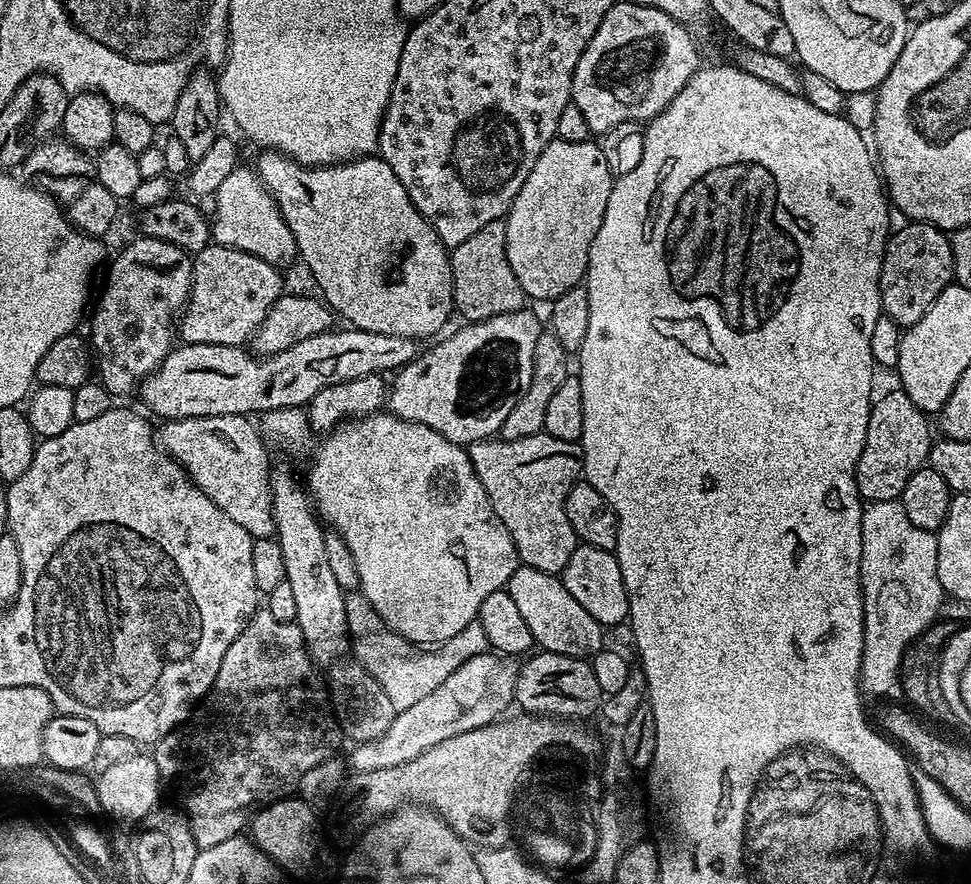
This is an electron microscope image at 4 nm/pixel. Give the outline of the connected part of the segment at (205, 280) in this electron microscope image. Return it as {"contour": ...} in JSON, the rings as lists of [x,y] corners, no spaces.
{"contour":[[[209,242],[194,256],[192,292],[178,320],[179,339],[186,344],[247,345],[252,335],[256,333],[256,327],[262,322],[262,318],[266,318],[274,302],[285,291],[280,271],[277,265],[266,262],[254,254],[246,254],[242,250],[234,250],[215,242]]]}

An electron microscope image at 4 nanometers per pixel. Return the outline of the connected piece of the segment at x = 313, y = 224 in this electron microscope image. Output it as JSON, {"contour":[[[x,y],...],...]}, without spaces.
{"contour":[[[264,150],[259,153],[261,156],[256,160],[255,175],[260,177],[261,184],[268,189],[269,196],[276,200],[276,206],[280,210],[280,219],[283,227],[290,233],[291,243],[300,251],[300,256],[304,259],[304,264],[308,267],[310,275],[316,279],[316,284],[320,287],[319,295],[335,312],[351,327],[361,328],[374,334],[398,334],[404,338],[410,338],[417,342],[423,342],[427,336],[432,336],[435,332],[445,331],[444,323],[451,316],[454,316],[454,305],[452,303],[452,262],[449,249],[438,238],[438,234],[426,222],[424,215],[416,209],[414,202],[406,194],[406,186],[398,182],[398,174],[390,170],[390,166],[379,155],[362,156],[359,160],[345,160],[343,164],[321,164],[319,166],[305,166],[285,156],[282,152],[275,150]]]}

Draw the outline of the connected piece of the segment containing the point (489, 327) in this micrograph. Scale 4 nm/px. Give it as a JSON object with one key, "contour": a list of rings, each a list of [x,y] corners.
{"contour":[[[528,311],[498,314],[494,318],[465,323],[465,328],[449,331],[443,337],[445,340],[434,345],[429,352],[421,351],[416,359],[395,373],[393,384],[391,381],[386,404],[392,415],[430,426],[430,430],[438,430],[447,440],[461,446],[495,437],[502,422],[506,422],[506,414],[518,406],[518,398],[522,398],[522,394],[526,394],[526,386],[530,386],[534,350],[538,346],[542,325],[539,318]]]}

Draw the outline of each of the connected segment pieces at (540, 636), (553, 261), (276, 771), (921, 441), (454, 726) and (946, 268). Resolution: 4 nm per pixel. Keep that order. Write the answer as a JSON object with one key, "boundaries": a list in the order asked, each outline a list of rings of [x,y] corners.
{"boundaries":[[[[519,565],[508,580],[506,591],[525,619],[533,641],[543,651],[583,659],[603,649],[604,626],[582,609],[557,575]]],[[[553,138],[546,150],[538,154],[534,170],[530,170],[526,182],[522,182],[522,190],[518,190],[504,220],[506,256],[510,258],[510,270],[514,270],[514,278],[518,278],[518,286],[522,286],[525,297],[551,302],[587,277],[590,246],[598,234],[598,226],[602,226],[613,183],[614,177],[610,174],[610,166],[606,166],[599,143],[591,139],[566,142]]],[[[258,610],[252,615],[250,622],[242,630],[242,634],[238,634],[238,638],[230,642],[230,650],[226,650],[226,658],[222,658],[222,666],[218,666],[218,678],[212,683],[207,696],[199,701],[198,707],[191,713],[187,723],[156,741],[154,759],[158,766],[158,774],[167,787],[169,784],[180,795],[181,805],[179,804],[179,807],[188,817],[190,834],[194,834],[197,849],[218,846],[218,842],[226,842],[226,838],[241,835],[249,827],[257,810],[263,808],[265,804],[273,804],[275,800],[291,797],[299,789],[300,779],[306,774],[306,770],[314,770],[314,766],[331,760],[337,755],[336,747],[340,742],[342,743],[340,726],[326,699],[325,689],[323,687],[320,689],[316,685],[316,671],[318,671],[317,665],[308,652],[300,627],[295,622],[278,622],[274,614],[270,614],[267,610]]],[[[902,390],[888,392],[877,399],[870,410],[870,422],[866,426],[866,442],[856,467],[856,485],[864,502],[899,500],[906,490],[906,482],[916,471],[928,464],[928,452],[932,449],[934,435],[928,429],[929,417]]],[[[492,650],[470,658],[458,666],[442,686],[421,694],[414,706],[406,706],[406,710],[397,712],[386,734],[373,741],[357,743],[353,752],[346,756],[351,771],[386,770],[390,766],[405,764],[410,758],[422,754],[422,750],[446,742],[446,738],[466,734],[466,730],[478,730],[501,719],[509,711],[507,708],[513,707],[519,672],[520,664],[513,657]]],[[[919,222],[905,223],[905,228],[900,228],[891,233],[888,247],[884,250],[884,261],[880,271],[880,302],[883,315],[890,317],[901,329],[910,327],[942,294],[942,290],[954,280],[954,265],[952,263],[952,242],[941,229],[933,224]]]]}

